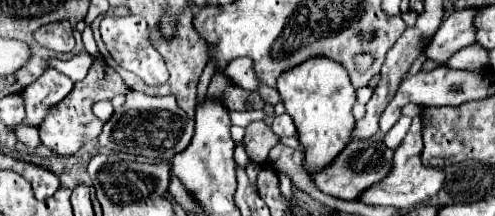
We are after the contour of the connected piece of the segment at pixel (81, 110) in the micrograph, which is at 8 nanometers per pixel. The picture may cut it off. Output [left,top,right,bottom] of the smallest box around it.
[38,55,128,155]

